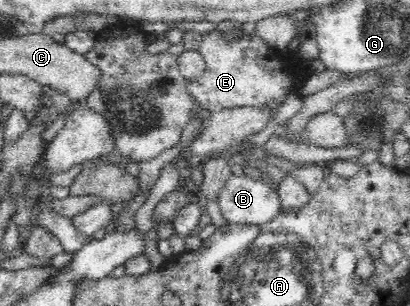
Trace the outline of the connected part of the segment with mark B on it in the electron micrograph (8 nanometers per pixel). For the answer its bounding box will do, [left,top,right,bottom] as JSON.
[218,175,282,225]

